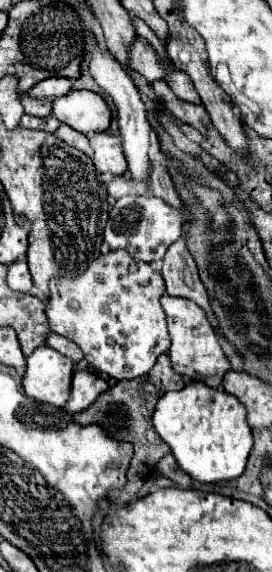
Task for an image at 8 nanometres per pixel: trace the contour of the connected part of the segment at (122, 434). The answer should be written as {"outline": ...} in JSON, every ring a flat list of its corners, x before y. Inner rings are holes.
{"outline":[[161,354,161,358,157,358,155,366,149,370,149,374,143,374,141,378,131,378,131,380,121,380,117,382,109,392,101,394,93,406,89,406,87,410,83,410,81,414,75,414,75,420,79,424,101,424,113,438,117,440,129,440,135,446,135,456,131,460,129,472,127,472,127,484,121,490,113,490,111,498,117,502,129,502,131,498,135,498,135,494,139,492,139,488,143,486,145,480,149,480,155,474,155,466,157,460,161,460,165,454,169,454,169,446,159,438,159,434,153,428,153,410,155,404,159,402,161,394,169,392,169,390,181,390,185,386,183,378,173,370,169,356]]}

